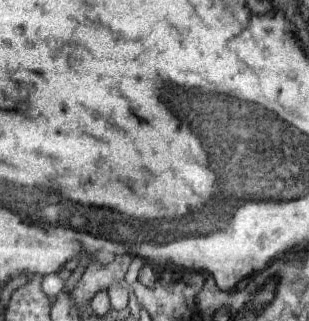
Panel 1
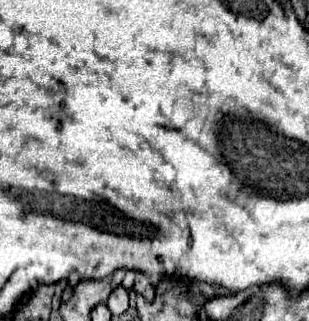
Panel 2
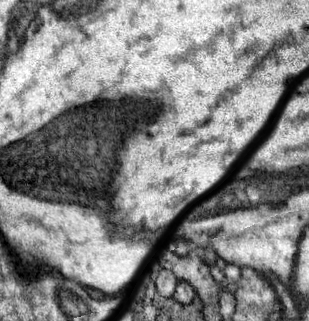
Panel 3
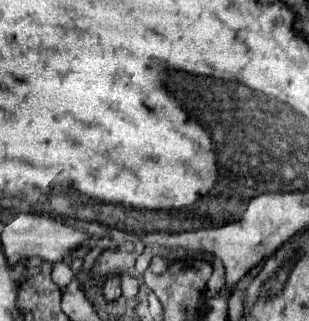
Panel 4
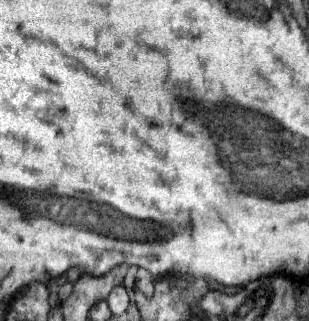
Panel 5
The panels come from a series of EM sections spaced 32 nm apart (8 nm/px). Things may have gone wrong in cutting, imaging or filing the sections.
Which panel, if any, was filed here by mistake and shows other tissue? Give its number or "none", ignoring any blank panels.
none

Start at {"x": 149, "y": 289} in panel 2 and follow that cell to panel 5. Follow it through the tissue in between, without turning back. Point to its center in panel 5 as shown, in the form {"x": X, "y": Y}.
{"x": 145, "y": 282}

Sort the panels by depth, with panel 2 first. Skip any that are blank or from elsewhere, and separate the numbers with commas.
2, 5, 3, 1, 4

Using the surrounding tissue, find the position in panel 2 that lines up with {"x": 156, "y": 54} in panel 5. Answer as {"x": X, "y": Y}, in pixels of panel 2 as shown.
{"x": 156, "y": 55}

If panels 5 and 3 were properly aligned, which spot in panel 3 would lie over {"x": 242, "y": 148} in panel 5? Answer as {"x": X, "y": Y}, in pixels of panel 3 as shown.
{"x": 85, "y": 153}

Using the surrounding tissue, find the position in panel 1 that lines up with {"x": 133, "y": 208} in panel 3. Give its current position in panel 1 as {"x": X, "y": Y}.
{"x": 200, "y": 196}

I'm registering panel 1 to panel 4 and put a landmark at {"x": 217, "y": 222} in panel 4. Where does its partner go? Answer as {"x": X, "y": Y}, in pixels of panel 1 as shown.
{"x": 207, "y": 232}

